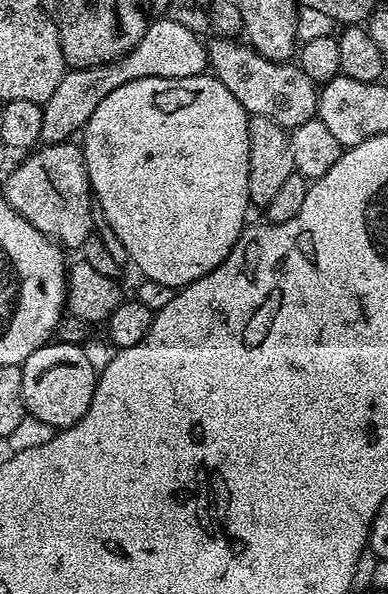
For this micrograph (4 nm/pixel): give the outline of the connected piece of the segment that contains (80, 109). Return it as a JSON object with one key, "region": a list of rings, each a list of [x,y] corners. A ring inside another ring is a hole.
{"region":[[[158,17],[154,20],[147,24],[144,38],[120,59],[106,61],[96,67],[67,70],[59,86],[49,99],[43,102],[41,144],[58,145],[69,142],[74,133],[79,134],[85,128],[96,107],[124,83],[142,78],[199,77],[207,70],[209,50],[199,34],[189,31],[188,27],[183,27],[167,17]]]}

